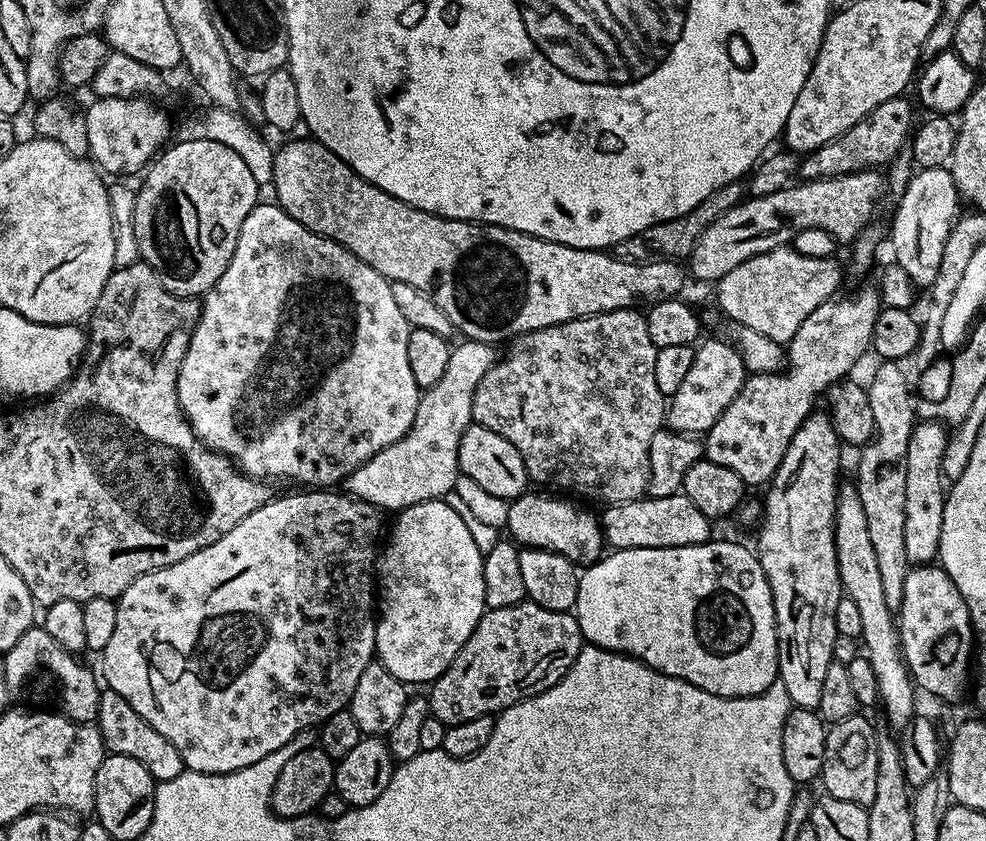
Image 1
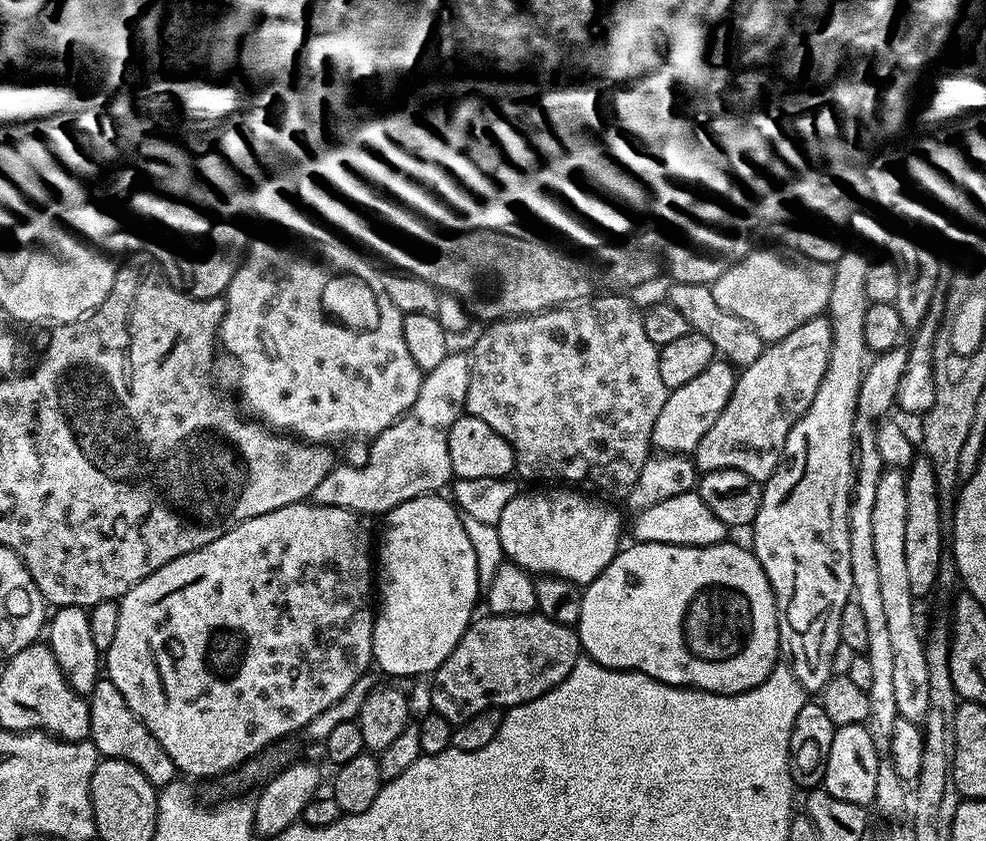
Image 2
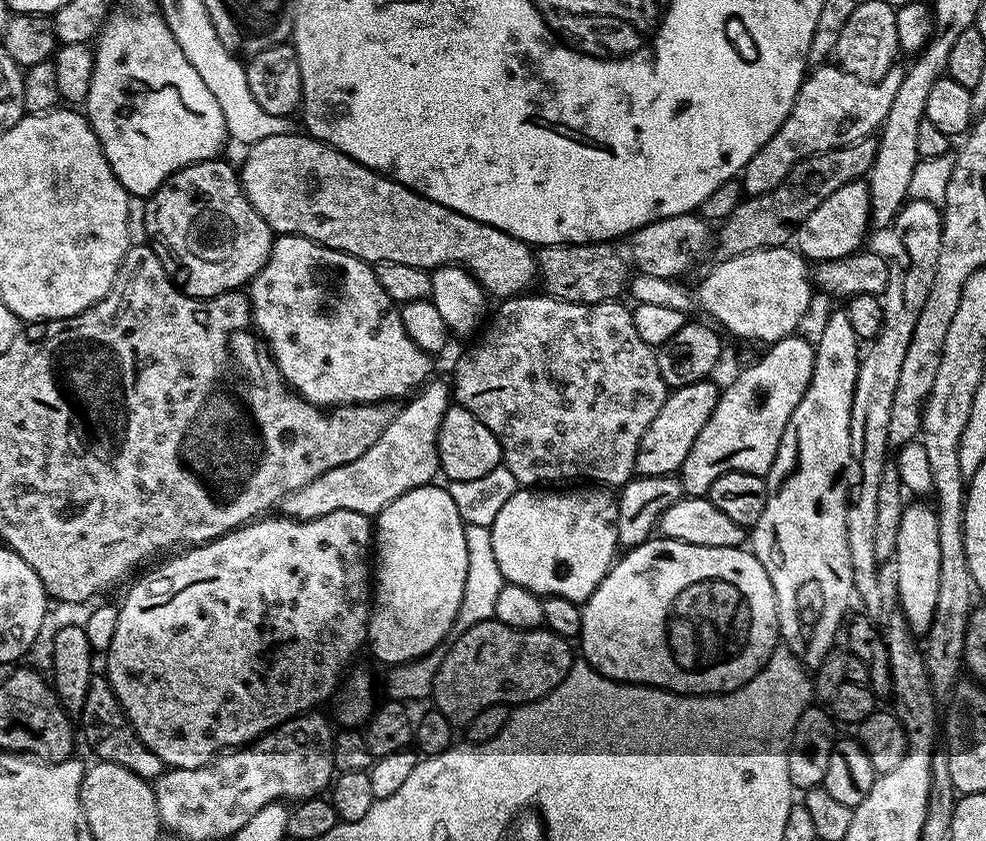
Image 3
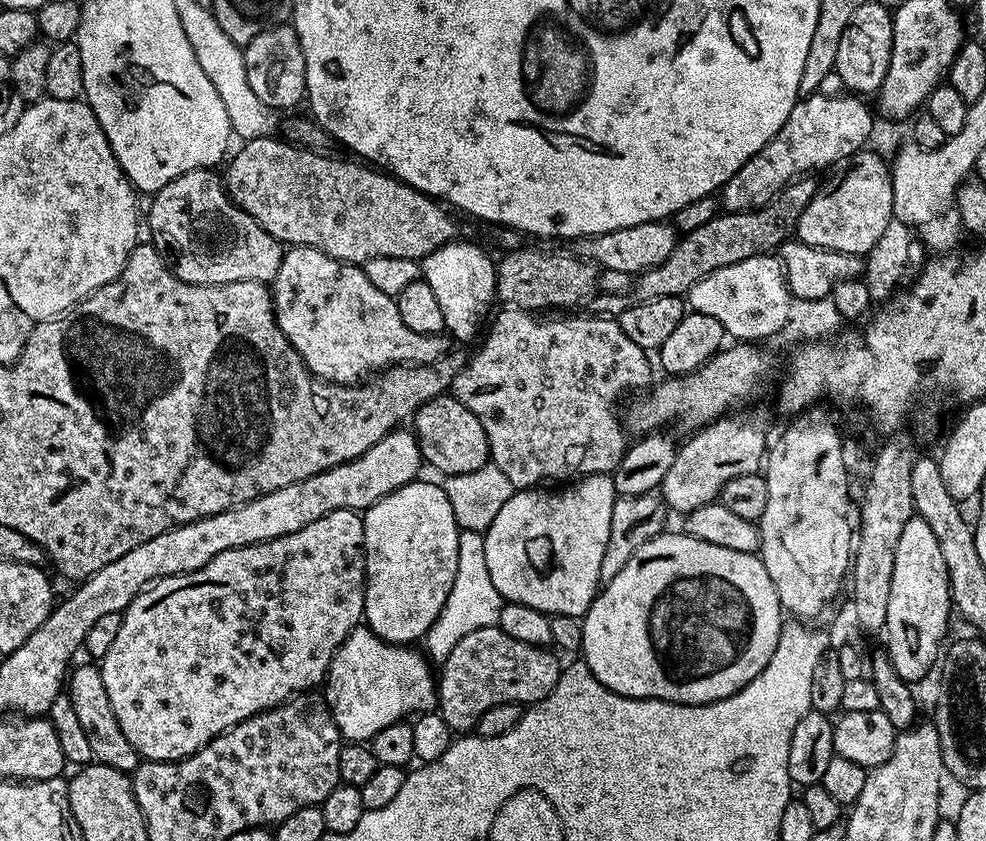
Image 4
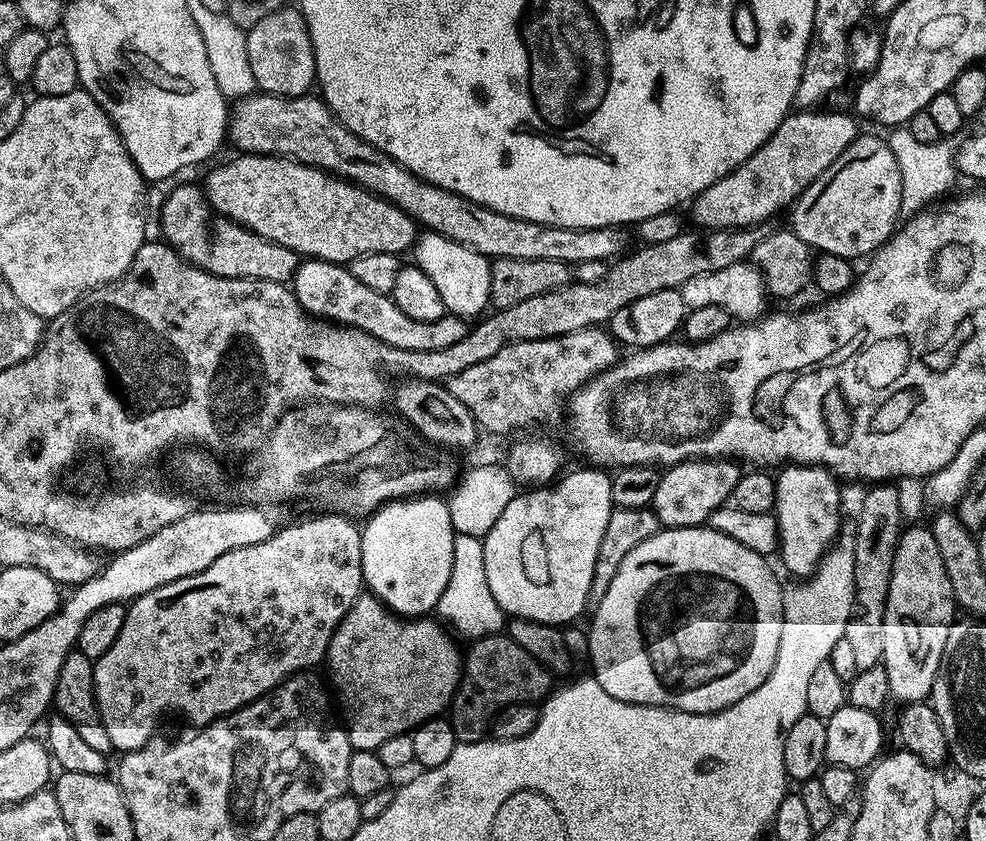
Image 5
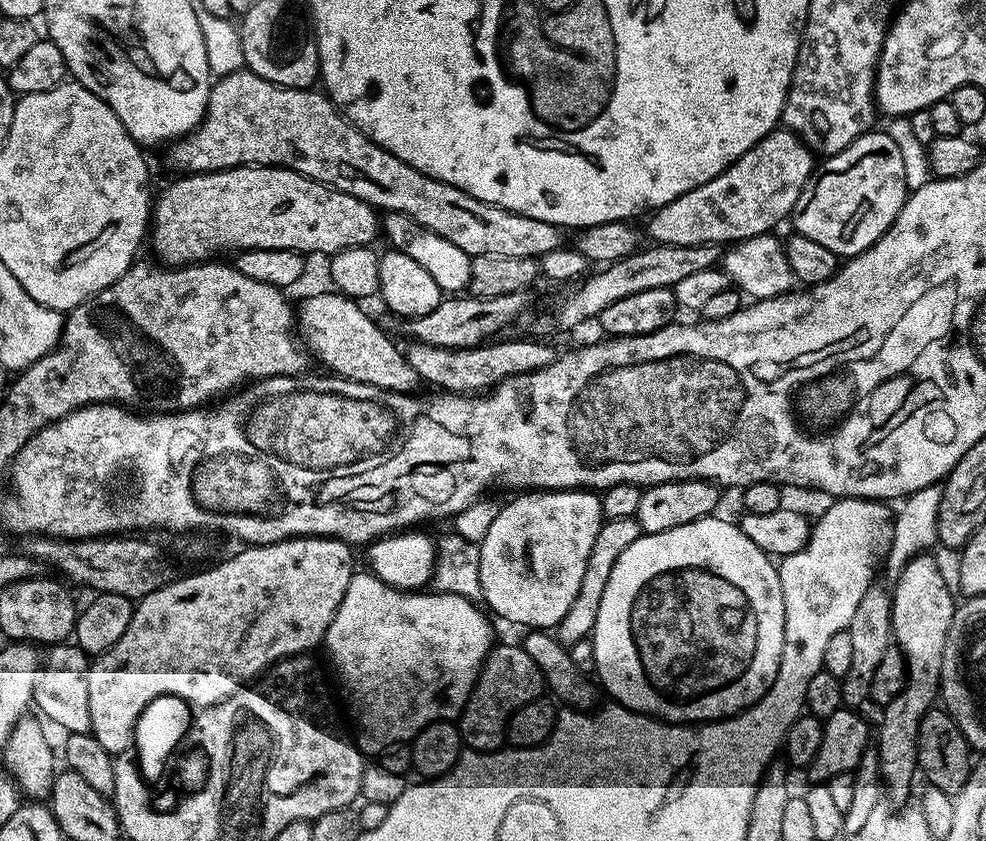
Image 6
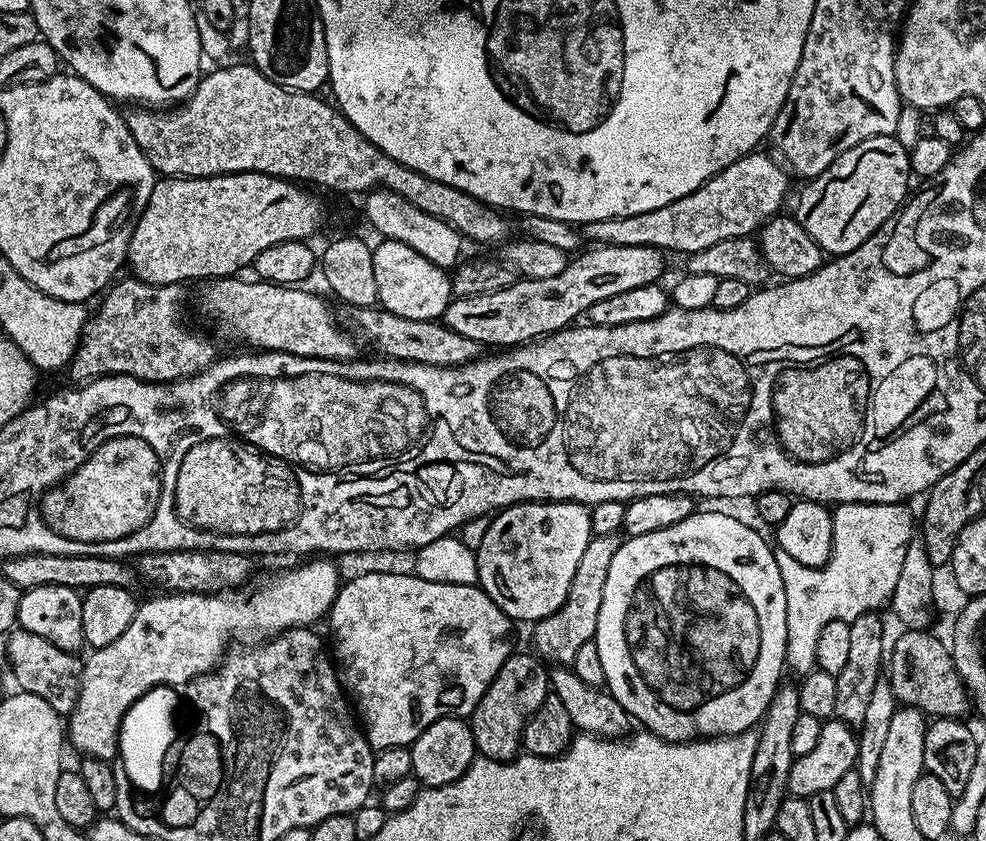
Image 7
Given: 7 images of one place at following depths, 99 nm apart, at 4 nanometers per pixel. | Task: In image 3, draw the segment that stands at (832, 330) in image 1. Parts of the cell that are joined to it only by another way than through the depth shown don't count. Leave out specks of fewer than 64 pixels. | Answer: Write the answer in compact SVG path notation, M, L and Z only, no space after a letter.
M793 334L777 340L765 352L768 353L761 360L742 369L729 382L728 389L721 391L706 426L694 438L694 446L690 446L690 454L686 454L686 462L682 462L678 473L684 496L707 497L714 478L722 478L722 474L745 472L767 477L786 422L790 422L790 414L794 414L808 389L816 350L811 339L803 340L800 334Z

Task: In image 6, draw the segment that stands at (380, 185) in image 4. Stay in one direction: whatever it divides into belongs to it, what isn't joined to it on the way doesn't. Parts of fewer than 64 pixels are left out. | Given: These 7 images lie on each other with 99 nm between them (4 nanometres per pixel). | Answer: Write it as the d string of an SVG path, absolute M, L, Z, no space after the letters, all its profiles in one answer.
M227 168L221 172L194 172L191 174L181 175L180 180L176 180L160 197L155 197L154 207L150 212L150 244L152 240L152 248L156 251L155 259L165 266L183 266L186 264L198 264L201 262L211 261L219 252L239 253L241 250L249 248L261 248L262 250L282 250L283 248L293 248L295 252L301 254L309 254L308 252L325 252L331 254L341 252L347 248L363 248L373 243L372 239L382 232L382 220L378 215L377 209L371 204L362 202L358 198L354 198L350 194L346 194L337 188L326 186L317 180L306 178L302 174L298 174L289 168Z

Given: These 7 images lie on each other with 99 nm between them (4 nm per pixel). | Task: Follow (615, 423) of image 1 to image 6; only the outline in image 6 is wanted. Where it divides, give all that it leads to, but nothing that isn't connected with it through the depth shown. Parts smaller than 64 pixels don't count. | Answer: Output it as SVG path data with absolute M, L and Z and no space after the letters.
M501 339L499 342L479 344L477 348L439 348L412 342L409 343L409 348L406 348L406 355L410 366L414 366L425 385L433 384L436 387L433 389L453 394L480 394L495 388L506 378L521 376L524 372L535 372L537 368L546 368L552 363L554 352L544 345L547 343L527 339Z

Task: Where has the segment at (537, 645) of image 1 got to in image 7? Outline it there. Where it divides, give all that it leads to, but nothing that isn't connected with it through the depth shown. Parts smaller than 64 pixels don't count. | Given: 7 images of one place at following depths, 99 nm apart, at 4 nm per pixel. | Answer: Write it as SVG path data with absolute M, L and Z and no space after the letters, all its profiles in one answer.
M513 654L506 658L502 670L490 682L486 694L470 717L472 737L477 753L485 760L514 760L521 751L520 739L526 722L550 694L549 669L535 655Z

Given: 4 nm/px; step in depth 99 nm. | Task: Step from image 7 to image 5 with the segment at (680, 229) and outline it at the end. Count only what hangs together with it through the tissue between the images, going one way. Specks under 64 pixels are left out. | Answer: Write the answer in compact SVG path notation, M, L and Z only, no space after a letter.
M793 110L772 137L746 162L691 201L693 225L700 228L751 228L787 209L800 193L853 144L858 135L855 115L824 110Z

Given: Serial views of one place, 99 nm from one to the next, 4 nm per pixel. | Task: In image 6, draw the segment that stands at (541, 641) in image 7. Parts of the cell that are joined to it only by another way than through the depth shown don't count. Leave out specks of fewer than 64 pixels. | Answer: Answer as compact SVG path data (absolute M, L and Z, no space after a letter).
M635 516L605 519L600 525L598 538L594 538L594 547L590 549L590 558L586 562L586 574L582 574L582 586L578 586L578 598L574 598L570 610L566 610L566 618L562 618L562 622L555 626L554 635L558 642L570 646L591 637L598 622L598 606L602 602L602 594L606 594L606 582L610 582L610 570L614 570L614 562L622 558L626 546L630 546L630 542L637 540L641 534L640 524Z

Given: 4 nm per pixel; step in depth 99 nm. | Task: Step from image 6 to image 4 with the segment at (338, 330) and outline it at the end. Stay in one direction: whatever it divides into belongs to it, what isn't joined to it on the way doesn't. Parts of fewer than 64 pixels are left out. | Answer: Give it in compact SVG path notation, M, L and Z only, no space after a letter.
M451 394L434 398L430 402L426 402L426 406L418 409L414 417L414 431L416 440L420 444L423 463L427 467L429 464L430 467L437 468L444 476L470 474L470 470L478 470L484 464L489 463L488 439L486 430L482 430L482 422L478 422L478 418L474 418L474 414L470 414L470 410L466 410L466 406L462 406L462 402L458 402Z

